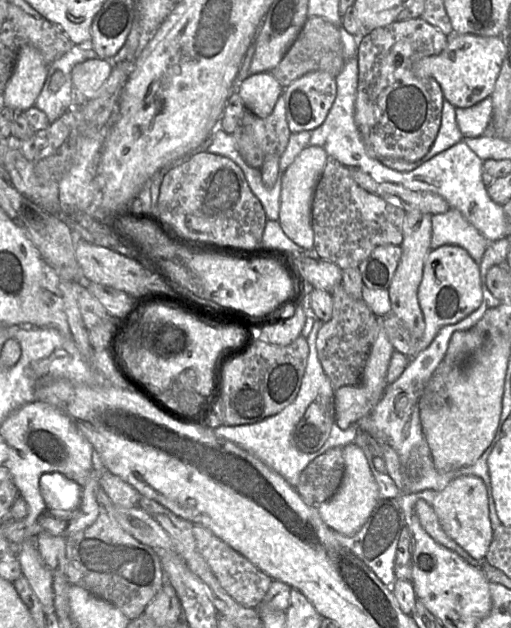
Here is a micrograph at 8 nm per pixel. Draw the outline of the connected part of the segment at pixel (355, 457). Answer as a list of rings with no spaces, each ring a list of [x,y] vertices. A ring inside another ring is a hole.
[[[351,443],[343,447],[343,457],[345,471],[340,486],[334,496],[317,510],[332,531],[351,536],[360,530],[380,500],[379,488],[370,472],[364,452],[358,445]]]

